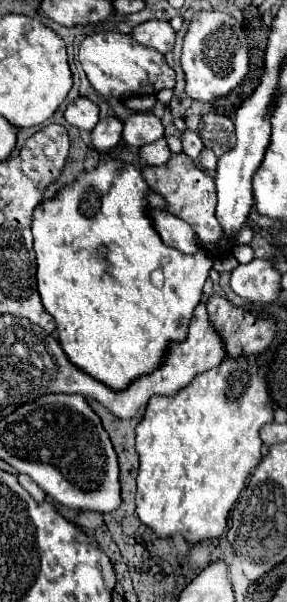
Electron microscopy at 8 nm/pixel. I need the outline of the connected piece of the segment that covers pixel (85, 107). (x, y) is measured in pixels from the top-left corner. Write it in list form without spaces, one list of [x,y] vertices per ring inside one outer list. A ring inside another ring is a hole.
[[[79,97],[71,105],[67,105],[65,119],[67,119],[67,123],[71,123],[79,129],[91,131],[99,121],[99,107],[93,101],[89,101],[85,97]]]

